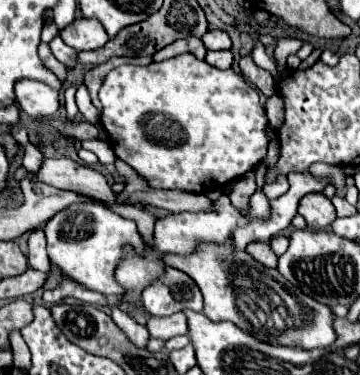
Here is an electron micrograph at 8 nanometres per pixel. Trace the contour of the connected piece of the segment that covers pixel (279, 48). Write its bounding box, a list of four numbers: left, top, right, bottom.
[274,35,302,69]

